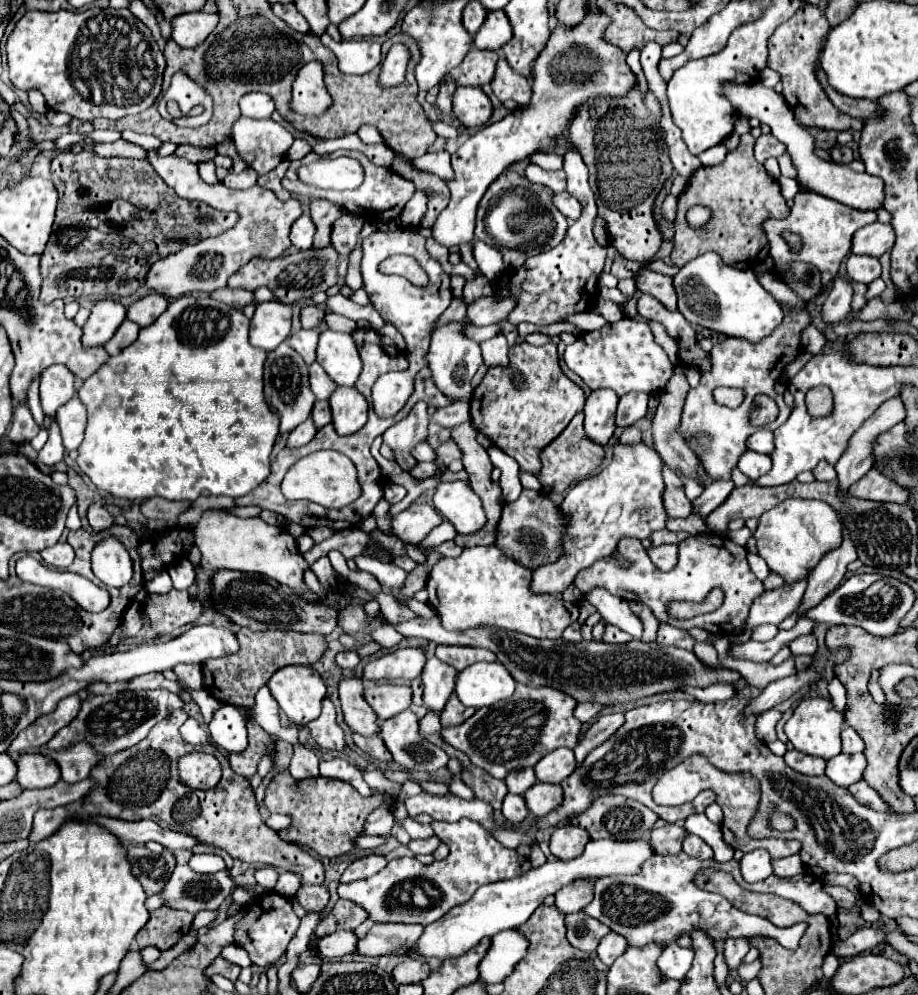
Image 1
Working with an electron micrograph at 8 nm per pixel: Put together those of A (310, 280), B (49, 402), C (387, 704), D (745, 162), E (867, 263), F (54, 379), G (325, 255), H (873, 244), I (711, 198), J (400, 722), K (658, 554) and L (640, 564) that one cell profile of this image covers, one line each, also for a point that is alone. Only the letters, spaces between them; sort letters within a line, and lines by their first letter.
A G
B F
C
D I
E
H
J
K
L

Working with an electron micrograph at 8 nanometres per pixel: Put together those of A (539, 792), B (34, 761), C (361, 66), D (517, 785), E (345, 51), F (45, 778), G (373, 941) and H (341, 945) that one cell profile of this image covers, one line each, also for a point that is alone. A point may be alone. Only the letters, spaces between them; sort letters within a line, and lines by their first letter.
A
B F
C E
D
G
H

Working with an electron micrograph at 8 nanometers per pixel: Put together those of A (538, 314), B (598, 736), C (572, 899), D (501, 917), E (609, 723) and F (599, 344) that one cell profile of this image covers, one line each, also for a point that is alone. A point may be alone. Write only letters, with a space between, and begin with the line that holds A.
A
B E
C
D
F

